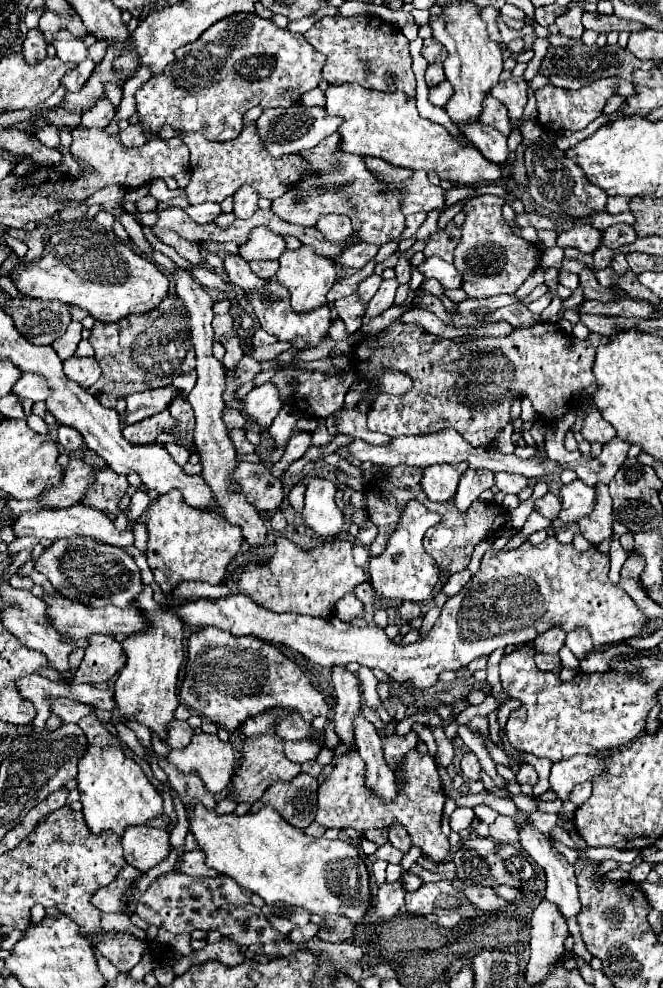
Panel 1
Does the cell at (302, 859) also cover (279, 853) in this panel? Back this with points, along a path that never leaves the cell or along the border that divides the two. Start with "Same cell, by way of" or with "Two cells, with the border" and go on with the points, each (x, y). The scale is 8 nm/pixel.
Same cell, by way of (291, 860)

